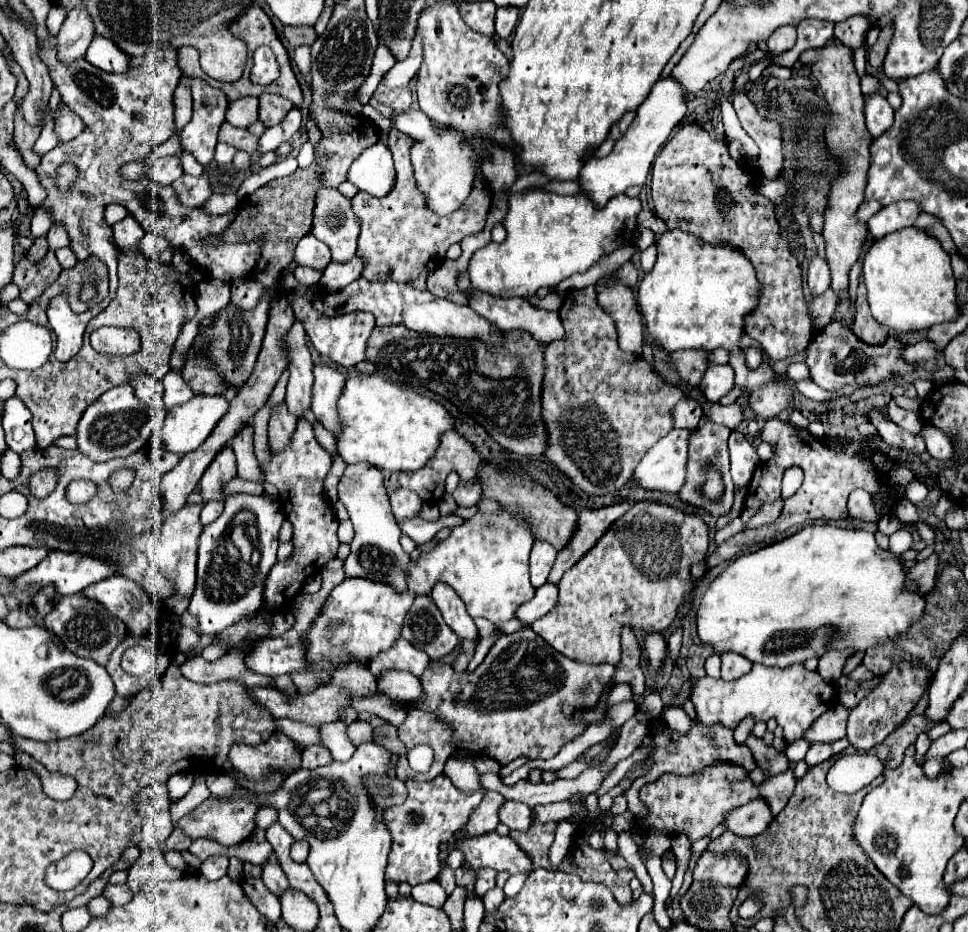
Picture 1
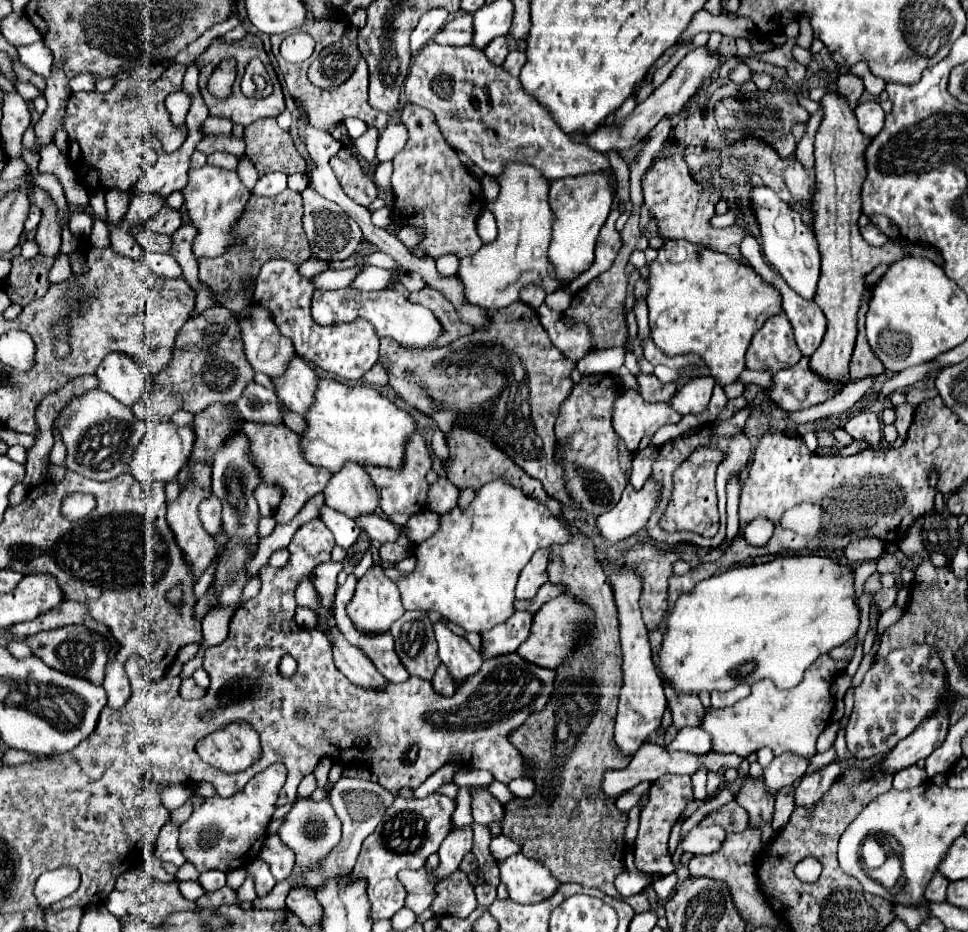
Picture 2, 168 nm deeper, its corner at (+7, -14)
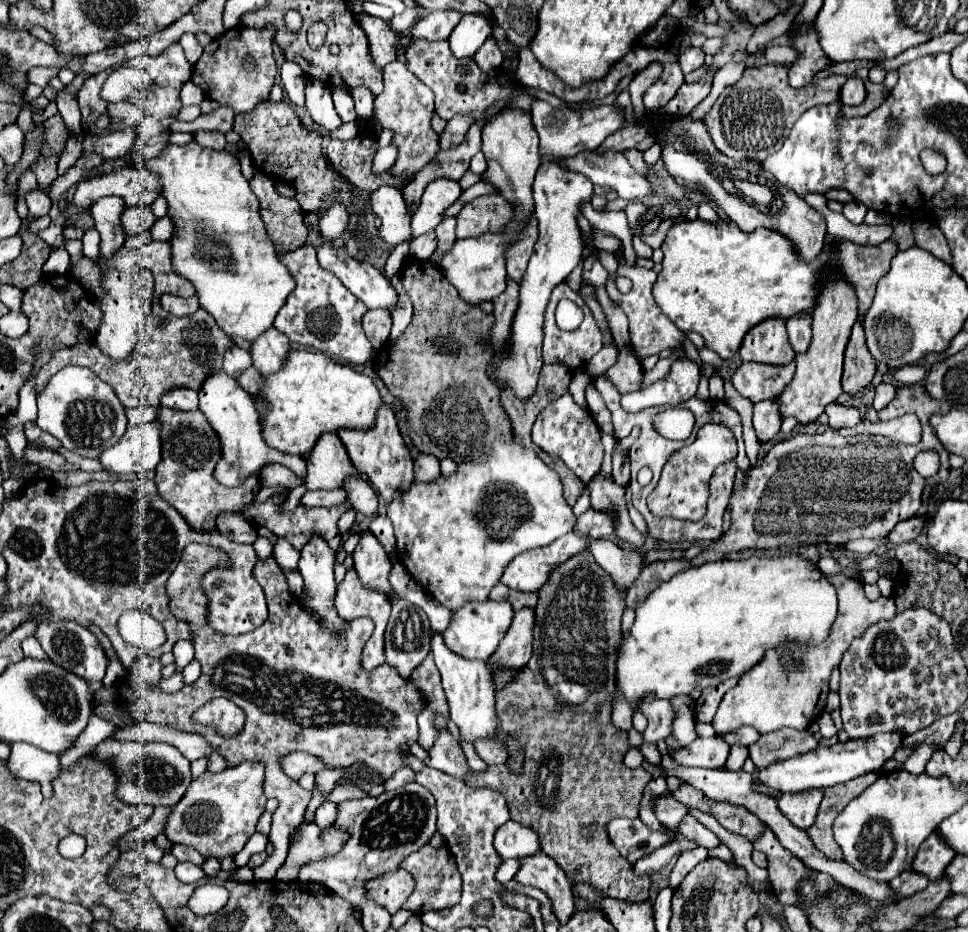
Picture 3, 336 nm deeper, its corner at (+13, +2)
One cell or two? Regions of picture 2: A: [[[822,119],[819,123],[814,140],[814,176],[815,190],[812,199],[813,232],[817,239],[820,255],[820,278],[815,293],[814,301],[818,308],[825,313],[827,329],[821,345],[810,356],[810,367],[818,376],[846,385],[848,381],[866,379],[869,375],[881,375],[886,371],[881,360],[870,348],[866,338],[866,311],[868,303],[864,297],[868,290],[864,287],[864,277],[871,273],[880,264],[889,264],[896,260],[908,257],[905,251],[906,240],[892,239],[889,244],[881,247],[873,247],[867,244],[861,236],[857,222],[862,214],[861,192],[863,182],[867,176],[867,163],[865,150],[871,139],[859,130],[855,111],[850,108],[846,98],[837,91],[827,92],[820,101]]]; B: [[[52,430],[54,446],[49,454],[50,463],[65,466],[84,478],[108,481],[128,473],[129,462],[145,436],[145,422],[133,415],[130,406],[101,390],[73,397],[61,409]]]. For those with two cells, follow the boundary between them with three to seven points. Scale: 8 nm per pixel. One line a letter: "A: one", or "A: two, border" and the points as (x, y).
A: two, border (864, 301), (857, 311), (857, 330), (849, 360), (848, 372), (850, 380)
B: two, border (54, 425), (57, 427), (57, 431), (66, 447), (64, 465)

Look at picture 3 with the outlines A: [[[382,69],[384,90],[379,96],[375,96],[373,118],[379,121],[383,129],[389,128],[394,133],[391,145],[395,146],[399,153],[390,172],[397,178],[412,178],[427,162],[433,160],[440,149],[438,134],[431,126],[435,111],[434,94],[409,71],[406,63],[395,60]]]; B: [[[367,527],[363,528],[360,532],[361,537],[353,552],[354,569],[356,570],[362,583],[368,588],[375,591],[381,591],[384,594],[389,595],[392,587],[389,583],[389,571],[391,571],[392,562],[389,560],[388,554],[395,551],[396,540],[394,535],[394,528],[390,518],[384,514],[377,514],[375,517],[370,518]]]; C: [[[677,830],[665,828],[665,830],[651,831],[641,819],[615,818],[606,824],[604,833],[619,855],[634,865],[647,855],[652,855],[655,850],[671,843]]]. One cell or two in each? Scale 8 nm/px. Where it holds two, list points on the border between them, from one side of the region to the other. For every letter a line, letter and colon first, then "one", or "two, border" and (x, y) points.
A: one
B: two, border (367, 526), (377, 540), (388, 553)
C: one

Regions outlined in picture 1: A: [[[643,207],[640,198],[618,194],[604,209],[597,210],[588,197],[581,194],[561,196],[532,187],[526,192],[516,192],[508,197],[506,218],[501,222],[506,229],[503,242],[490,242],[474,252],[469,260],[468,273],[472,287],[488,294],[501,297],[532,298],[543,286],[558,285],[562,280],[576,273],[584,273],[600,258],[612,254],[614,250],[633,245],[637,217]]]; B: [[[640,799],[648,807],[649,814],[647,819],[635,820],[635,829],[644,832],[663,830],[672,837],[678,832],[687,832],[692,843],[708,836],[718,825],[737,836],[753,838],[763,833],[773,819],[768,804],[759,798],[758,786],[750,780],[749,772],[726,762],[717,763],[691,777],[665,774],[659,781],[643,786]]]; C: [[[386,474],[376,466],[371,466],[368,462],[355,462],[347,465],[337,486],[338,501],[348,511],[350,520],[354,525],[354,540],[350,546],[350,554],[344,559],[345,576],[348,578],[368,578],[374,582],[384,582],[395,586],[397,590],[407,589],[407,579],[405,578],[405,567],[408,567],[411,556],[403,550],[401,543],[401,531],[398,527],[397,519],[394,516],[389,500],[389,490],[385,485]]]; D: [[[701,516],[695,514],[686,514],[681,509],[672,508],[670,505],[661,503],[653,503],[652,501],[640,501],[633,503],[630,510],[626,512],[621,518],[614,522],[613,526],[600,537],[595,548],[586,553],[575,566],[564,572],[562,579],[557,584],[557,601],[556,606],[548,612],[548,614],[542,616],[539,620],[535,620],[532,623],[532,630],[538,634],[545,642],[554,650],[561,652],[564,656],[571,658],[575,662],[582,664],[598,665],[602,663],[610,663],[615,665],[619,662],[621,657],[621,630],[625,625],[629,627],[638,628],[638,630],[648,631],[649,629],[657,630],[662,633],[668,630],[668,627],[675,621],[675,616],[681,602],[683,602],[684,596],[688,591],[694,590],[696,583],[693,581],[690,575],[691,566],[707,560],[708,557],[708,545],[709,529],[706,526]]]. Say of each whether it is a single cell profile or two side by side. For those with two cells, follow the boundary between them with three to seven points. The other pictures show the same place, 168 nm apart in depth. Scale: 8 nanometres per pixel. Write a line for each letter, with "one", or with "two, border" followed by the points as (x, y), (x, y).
A: one
B: two, border (758, 797), (755, 797), (748, 803), (730, 809), (723, 816), (721, 824)
C: one
D: one

